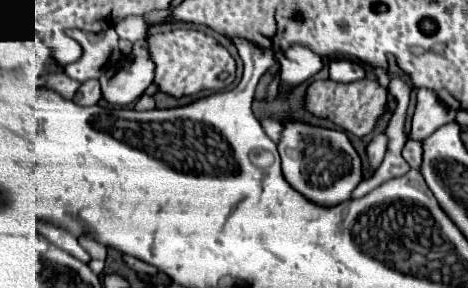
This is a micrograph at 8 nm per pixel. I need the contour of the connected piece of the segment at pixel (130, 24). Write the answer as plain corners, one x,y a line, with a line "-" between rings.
125,16
119,24
115,24
115,30
119,38
135,42
135,40
145,40
149,30
153,26
143,18
143,16

